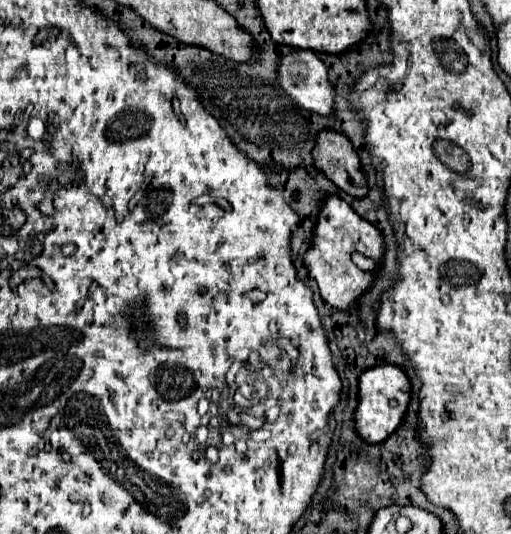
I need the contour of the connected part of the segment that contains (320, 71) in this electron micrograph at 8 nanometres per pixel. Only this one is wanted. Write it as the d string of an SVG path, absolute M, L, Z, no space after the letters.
M293 50L291 54L283 56L283 60L279 64L279 84L301 108L321 114L321 116L335 114L335 88L329 82L325 64L319 60L319 56L315 52Z

